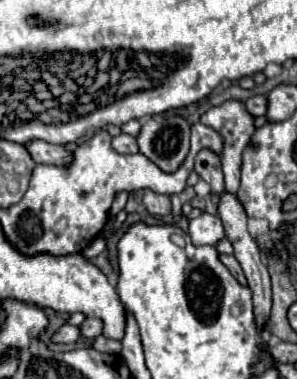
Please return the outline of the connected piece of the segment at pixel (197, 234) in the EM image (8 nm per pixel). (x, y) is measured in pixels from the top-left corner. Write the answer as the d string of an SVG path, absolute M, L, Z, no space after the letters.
M202 213L190 221L188 233L194 245L216 245L224 237L224 227L216 215Z

